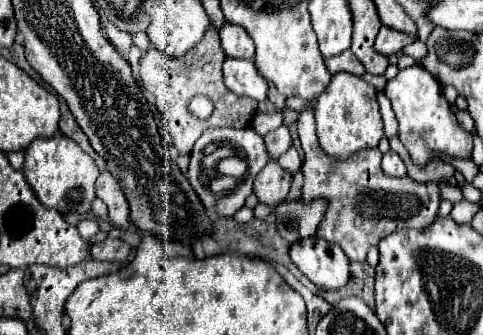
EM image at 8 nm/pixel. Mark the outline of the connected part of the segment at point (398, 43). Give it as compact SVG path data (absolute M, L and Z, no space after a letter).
M381 26L379 34L377 34L377 38L375 38L373 48L375 48L379 54L389 56L389 54L399 52L403 46L407 46L407 44L411 44L411 42L413 42L411 36L407 36L407 34L403 34L403 32L397 32L397 30L391 30L391 28L387 28L387 26Z

